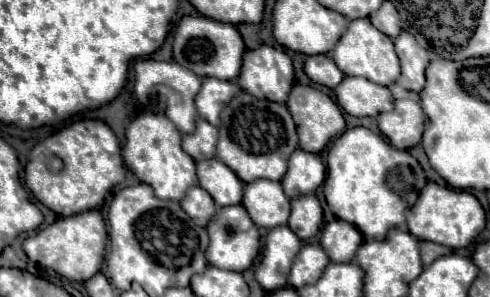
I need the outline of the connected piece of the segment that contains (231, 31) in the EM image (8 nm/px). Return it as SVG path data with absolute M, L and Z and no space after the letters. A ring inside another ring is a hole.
M184 16L180 24L176 26L174 34L174 60L182 64L184 68L196 72L200 78L204 76L214 76L220 80L230 80L234 82L236 76L240 74L240 64L242 64L242 54L246 52L244 40L236 26L216 22L206 16Z

